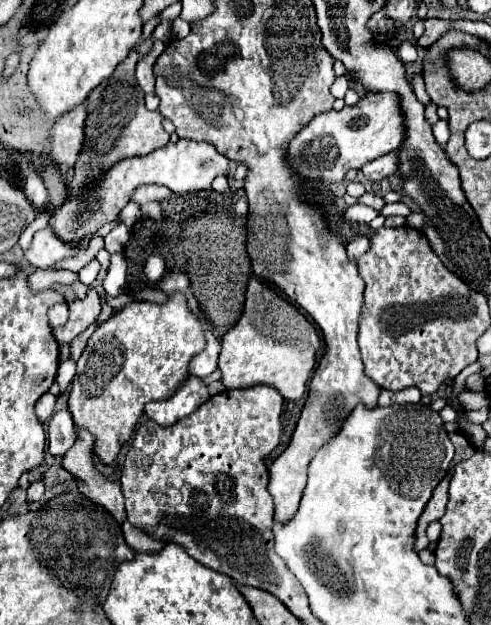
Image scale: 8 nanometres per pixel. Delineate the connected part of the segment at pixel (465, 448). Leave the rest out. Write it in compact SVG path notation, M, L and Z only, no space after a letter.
M459 431L449 433L449 439L451 439L451 443L455 445L455 457L453 457L453 465L457 465L459 461L463 461L465 457L473 457L475 447L469 443L469 439L467 439L463 433L459 433Z

